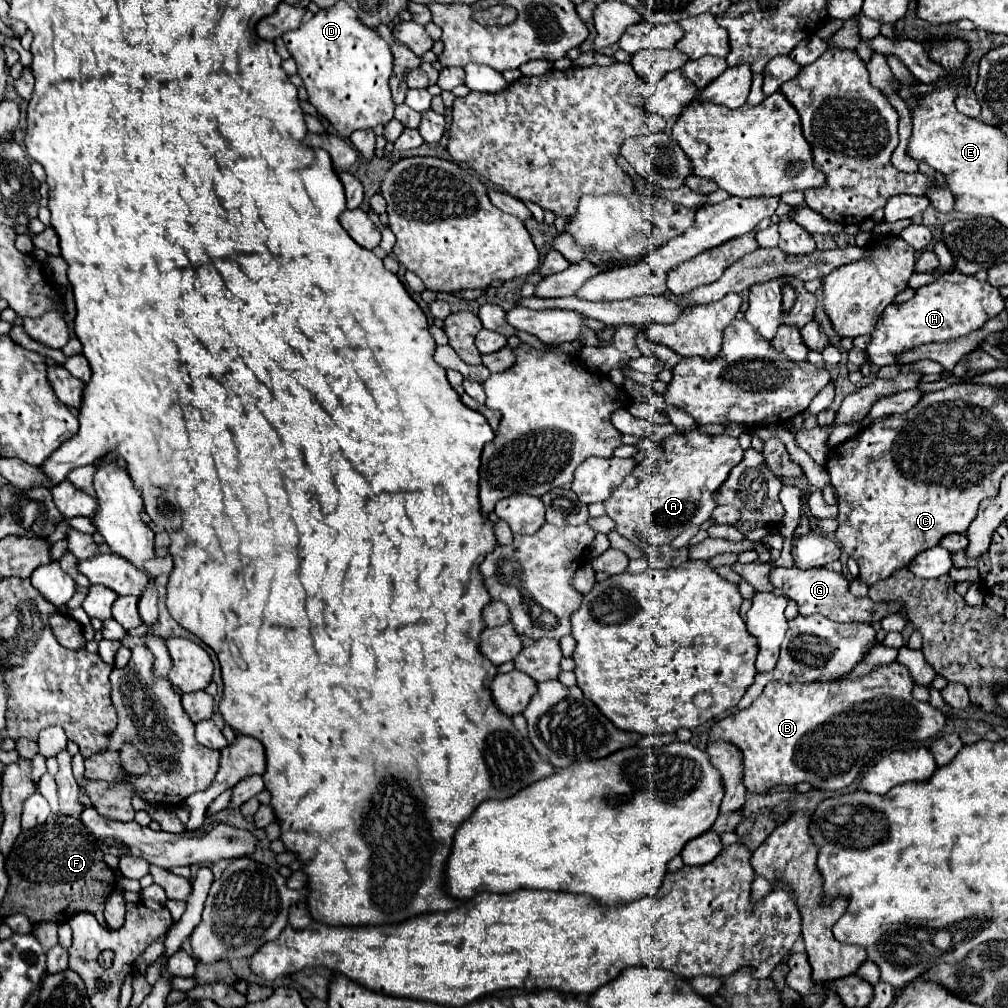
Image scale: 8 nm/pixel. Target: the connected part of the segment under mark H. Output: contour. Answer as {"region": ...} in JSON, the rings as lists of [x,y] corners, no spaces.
{"region":[[[957,270],[945,272],[933,284],[921,286],[911,300],[901,304],[889,304],[883,310],[883,316],[879,318],[867,346],[869,362],[877,368],[897,366],[899,354],[929,342],[957,340],[957,336],[967,336],[975,330],[981,330],[985,322],[997,316],[1003,308],[1005,300],[999,294],[999,288],[987,284],[985,280],[977,280],[975,276],[965,276]]]}

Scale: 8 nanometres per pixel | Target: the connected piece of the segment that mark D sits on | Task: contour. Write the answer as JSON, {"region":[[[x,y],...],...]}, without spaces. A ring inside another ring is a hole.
{"region":[[[347,2],[319,10],[307,24],[285,32],[283,40],[297,62],[309,102],[341,136],[347,138],[359,128],[375,128],[393,118],[395,104],[389,90],[389,78],[393,76],[391,46],[377,36],[377,30],[359,22],[359,16]]]}

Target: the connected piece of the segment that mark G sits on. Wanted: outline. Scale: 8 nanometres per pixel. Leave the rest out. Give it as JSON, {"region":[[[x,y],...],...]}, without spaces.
{"region":[[[773,568],[769,576],[773,588],[779,588],[785,596],[797,602],[799,614],[801,616],[811,616],[811,614],[823,614],[829,620],[835,622],[879,622],[889,614],[895,614],[901,610],[899,602],[889,602],[889,604],[877,604],[871,598],[855,598],[849,592],[847,578],[843,574],[831,572],[827,568],[811,568],[811,570],[799,570],[799,568]]]}

